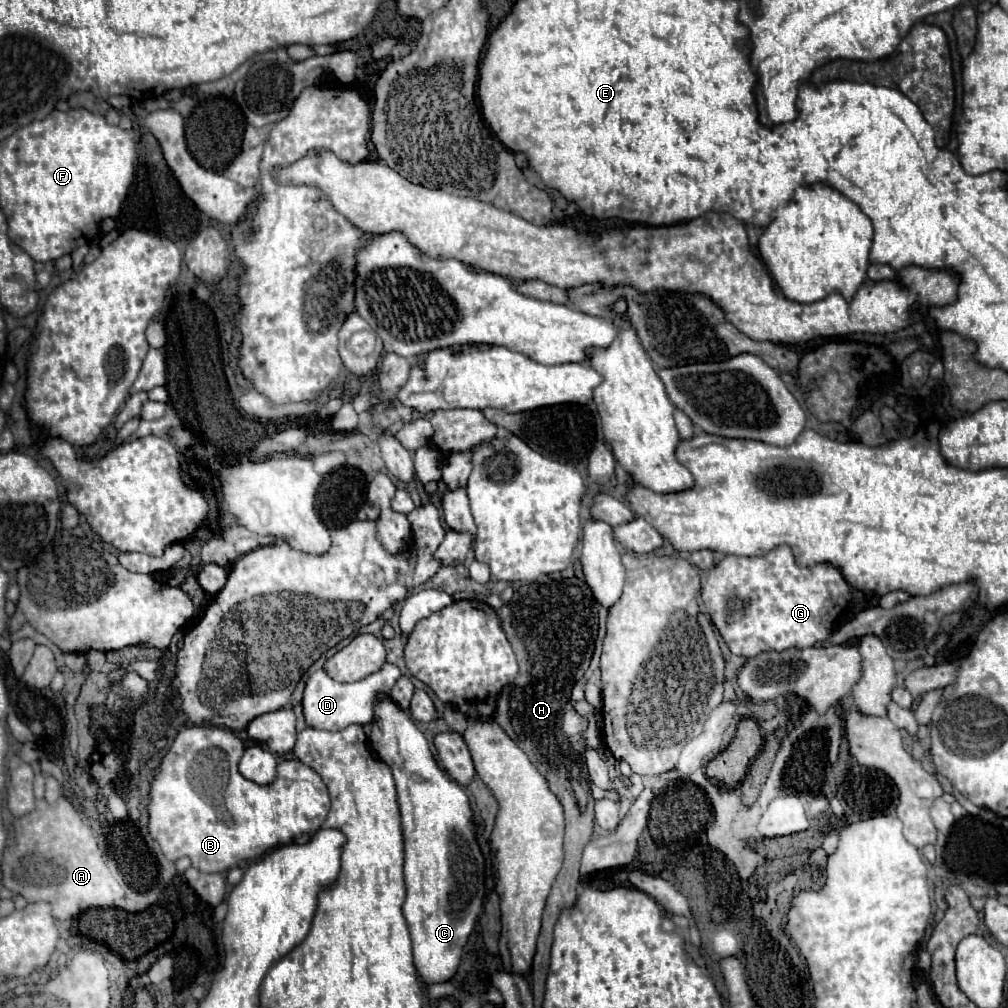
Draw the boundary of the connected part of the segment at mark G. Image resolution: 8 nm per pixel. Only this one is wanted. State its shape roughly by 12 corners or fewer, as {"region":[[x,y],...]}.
{"region":[[789,546],[725,556],[703,586],[729,650],[823,642],[851,600]]}

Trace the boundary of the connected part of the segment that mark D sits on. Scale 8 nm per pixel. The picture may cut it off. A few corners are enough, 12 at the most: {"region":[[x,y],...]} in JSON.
{"region":[[385,662],[351,684],[309,676],[303,716],[317,730],[369,724],[377,692],[401,672]]}

